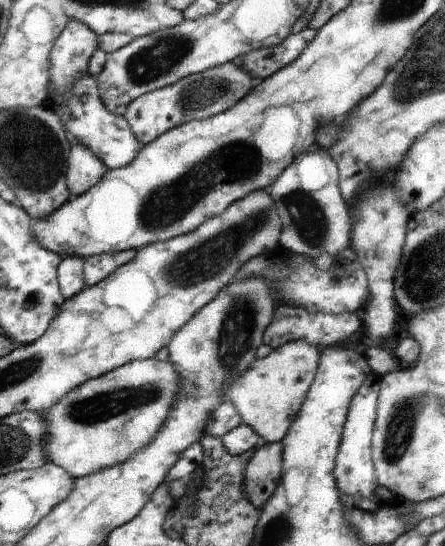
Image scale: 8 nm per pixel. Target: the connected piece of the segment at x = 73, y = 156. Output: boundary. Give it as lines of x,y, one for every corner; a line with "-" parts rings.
70,136
69,140
71,140
71,144
66,161
66,186
71,195
77,197
90,191
95,184
105,178
109,170
101,158
87,145

